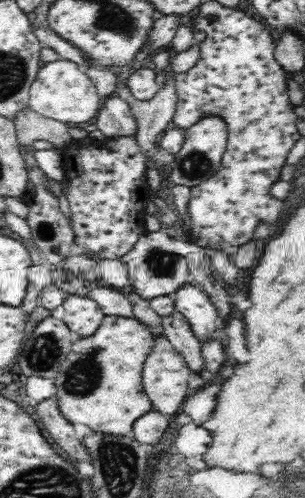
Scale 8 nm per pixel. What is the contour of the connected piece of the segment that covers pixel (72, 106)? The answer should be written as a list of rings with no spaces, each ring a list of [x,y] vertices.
[[[69,59],[43,63],[37,78],[31,84],[29,94],[30,107],[33,111],[70,126],[83,124],[95,118],[101,104],[101,95],[91,77],[87,75],[86,69]]]

